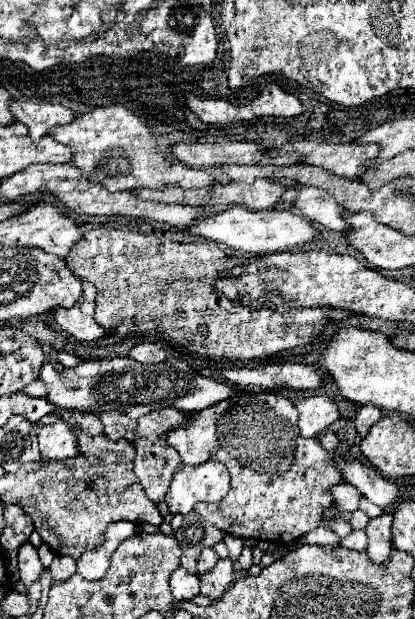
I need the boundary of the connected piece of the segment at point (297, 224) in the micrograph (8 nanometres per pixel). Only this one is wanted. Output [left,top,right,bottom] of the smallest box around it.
[189,206,319,254]

